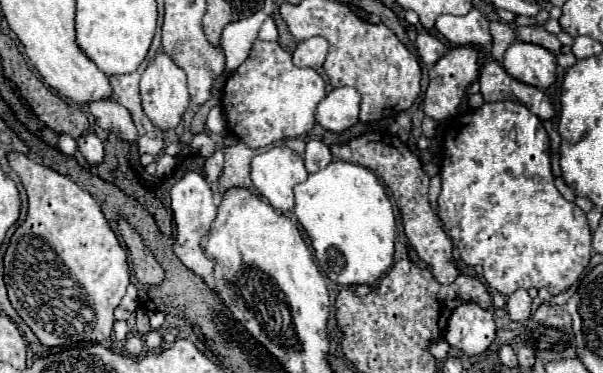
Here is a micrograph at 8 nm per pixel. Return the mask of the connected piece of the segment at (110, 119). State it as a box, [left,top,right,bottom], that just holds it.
[86,98,138,142]

